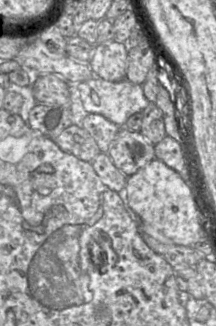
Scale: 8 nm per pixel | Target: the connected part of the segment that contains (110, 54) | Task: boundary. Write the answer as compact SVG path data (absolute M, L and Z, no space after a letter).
M109 40L93 47L89 61L93 75L107 81L120 81L127 71L128 50L123 43Z

